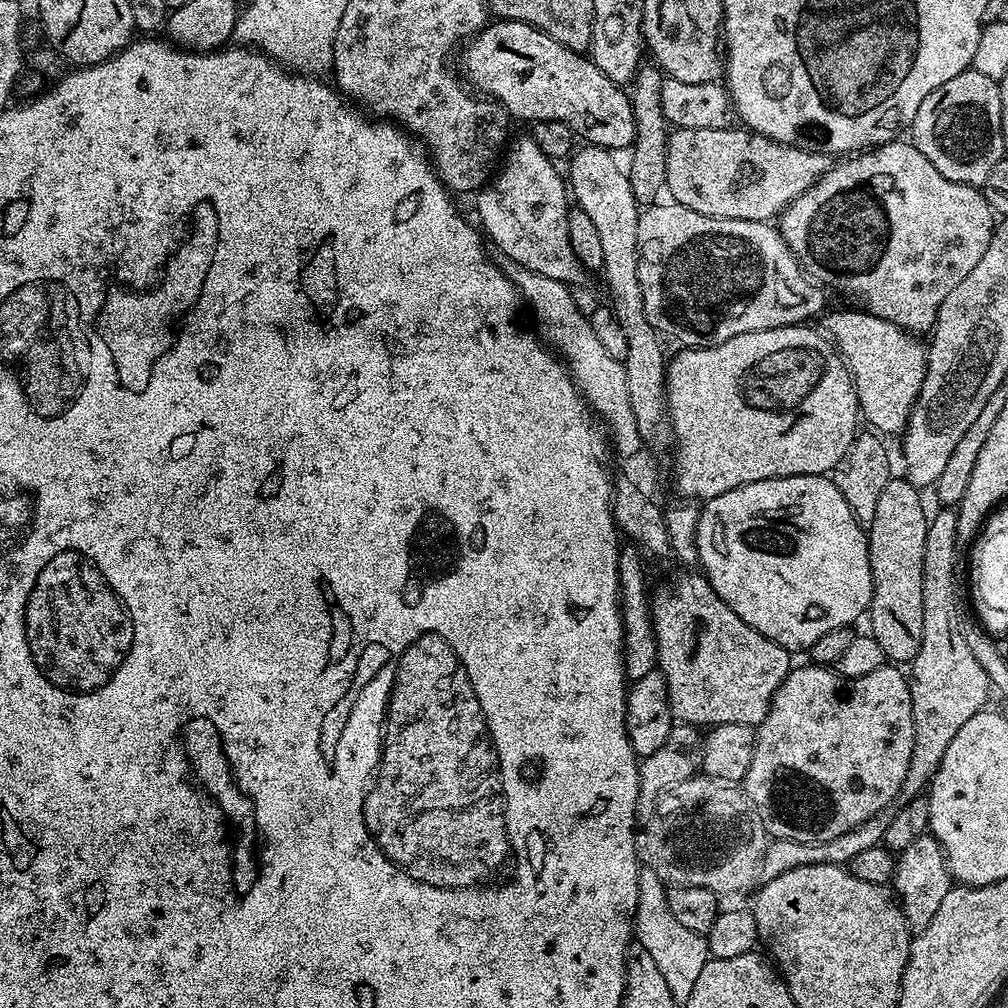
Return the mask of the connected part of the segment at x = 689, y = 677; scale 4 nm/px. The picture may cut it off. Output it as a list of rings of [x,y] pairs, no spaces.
[[[697,574],[697,576],[680,576],[673,584],[668,584],[665,588],[658,589],[657,592],[655,589],[654,607],[651,609],[651,615],[653,630],[656,633],[656,663],[658,671],[666,678],[668,705],[672,707],[673,717],[681,724],[693,724],[695,726],[703,726],[702,724],[715,726],[717,724],[729,724],[730,722],[742,722],[743,724],[759,726],[770,710],[772,696],[778,690],[778,686],[782,686],[782,682],[794,667],[793,657],[788,649],[778,646],[778,642],[770,642],[770,638],[758,634],[758,630],[746,626],[746,622],[742,622],[742,618],[738,618],[738,614],[734,614],[734,610],[730,610],[730,606],[726,606],[726,602],[722,602],[722,598],[718,598],[718,594],[714,594],[714,590],[708,584],[707,579],[700,574]]]

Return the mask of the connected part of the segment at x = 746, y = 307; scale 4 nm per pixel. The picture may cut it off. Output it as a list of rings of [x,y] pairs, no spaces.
[[[656,202],[645,207],[638,218],[638,282],[642,286],[644,313],[657,332],[665,337],[673,336],[685,348],[709,348],[722,342],[730,342],[730,338],[738,338],[738,334],[750,334],[754,330],[770,330],[785,328],[791,324],[803,324],[811,321],[811,316],[819,317],[825,311],[825,289],[817,284],[800,266],[796,255],[788,249],[788,244],[780,236],[779,227],[762,220],[727,220],[714,218],[706,214],[698,214],[686,206],[675,202]]]

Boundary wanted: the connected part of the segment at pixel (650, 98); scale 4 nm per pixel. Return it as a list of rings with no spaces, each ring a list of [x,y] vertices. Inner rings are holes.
[[[652,62],[641,63],[640,69],[630,85],[632,113],[636,119],[636,138],[630,149],[626,171],[630,190],[634,192],[637,205],[648,206],[661,199],[666,188],[666,146],[670,125],[662,114],[662,86],[665,77],[659,67]],[[661,192],[661,196],[660,196]]]

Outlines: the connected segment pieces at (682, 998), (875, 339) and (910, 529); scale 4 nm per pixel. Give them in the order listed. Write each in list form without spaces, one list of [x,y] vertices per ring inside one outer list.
[[[647,866],[641,867],[639,874],[639,898],[633,916],[633,933],[637,943],[657,963],[676,1004],[684,1005],[689,1000],[695,979],[702,974],[702,968],[710,958],[707,939],[675,921],[674,914],[670,912],[664,881]]]
[[[844,308],[841,312],[825,311],[823,331],[848,365],[848,372],[856,384],[863,419],[867,423],[869,420],[877,428],[873,428],[877,433],[903,433],[926,378],[928,350],[925,341],[886,318],[852,308]]]
[[[890,478],[886,482],[886,490],[882,490],[882,494],[878,498],[878,506],[874,509],[874,522],[867,525],[868,533],[868,553],[870,554],[870,574],[872,575],[872,601],[866,613],[866,621],[870,627],[870,635],[876,639],[878,646],[882,646],[885,657],[892,662],[900,662],[896,660],[904,660],[910,662],[918,654],[918,646],[922,646],[922,634],[924,627],[922,626],[922,558],[926,554],[926,530],[928,529],[929,513],[924,513],[924,504],[920,501],[921,489],[917,485],[912,484],[906,478]]]

